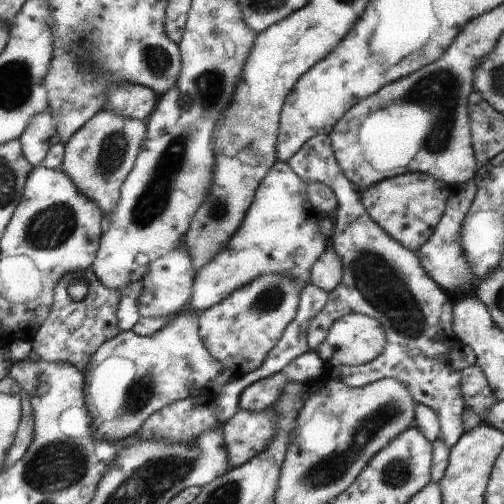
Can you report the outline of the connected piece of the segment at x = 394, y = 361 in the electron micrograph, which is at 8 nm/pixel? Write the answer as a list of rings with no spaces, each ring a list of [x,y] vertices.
[[[328,135],[313,137],[287,164],[305,183],[320,182],[339,198],[339,210],[334,216],[335,234],[329,239],[329,245],[343,264],[343,279],[335,290],[328,292],[326,306],[310,320],[310,326],[306,330],[309,350],[314,352],[324,342],[330,326],[345,313],[361,313],[378,320],[387,336],[387,346],[384,346],[383,353],[375,361],[358,366],[338,366],[333,370],[342,378],[342,383],[355,388],[384,378],[406,382],[414,401],[428,406],[438,416],[440,438],[446,442],[446,446],[454,447],[466,431],[466,407],[460,390],[460,371],[448,364],[448,354],[456,342],[459,342],[454,336],[455,330],[452,330],[452,302],[428,278],[423,266],[420,266],[416,252],[392,239],[367,214],[361,193],[338,166]]]

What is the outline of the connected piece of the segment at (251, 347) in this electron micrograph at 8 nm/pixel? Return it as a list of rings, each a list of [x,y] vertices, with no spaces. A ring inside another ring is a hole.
[[[264,274],[236,290],[231,298],[200,314],[200,336],[208,350],[237,377],[256,370],[294,320],[302,288],[286,274]]]

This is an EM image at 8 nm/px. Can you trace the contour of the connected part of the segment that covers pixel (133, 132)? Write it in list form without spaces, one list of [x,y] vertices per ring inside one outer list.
[[[103,109],[66,145],[63,170],[74,180],[81,192],[100,204],[108,217],[120,204],[124,182],[127,182],[128,176],[135,170],[146,138],[148,122],[126,118],[120,112]]]

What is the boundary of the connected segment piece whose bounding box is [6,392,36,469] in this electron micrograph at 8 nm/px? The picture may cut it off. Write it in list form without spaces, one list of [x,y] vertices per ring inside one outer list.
[[[23,392],[23,396],[23,422],[17,434],[15,446],[10,450],[10,456],[8,456],[8,462],[6,462],[6,469],[18,464],[28,454],[28,450],[30,450],[35,440],[36,418],[34,408],[32,408],[32,400],[30,400],[30,394],[26,394],[26,392]]]

